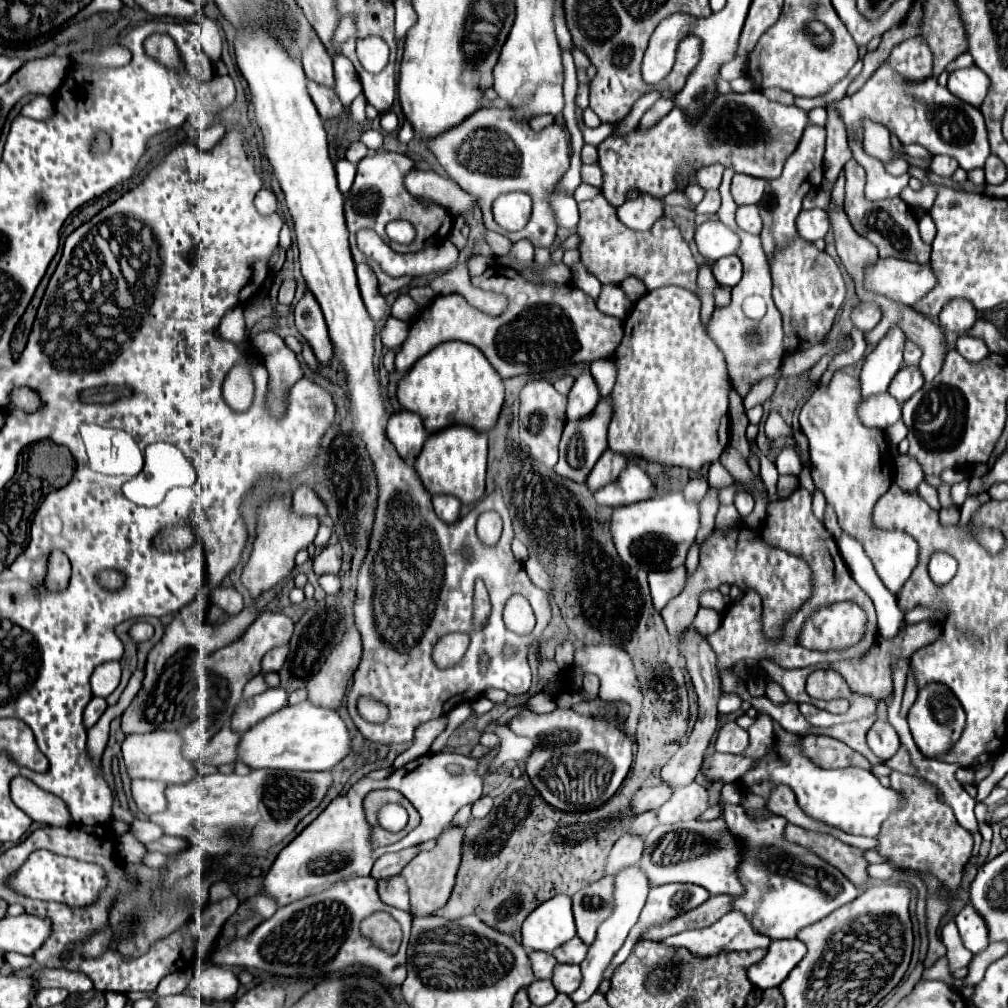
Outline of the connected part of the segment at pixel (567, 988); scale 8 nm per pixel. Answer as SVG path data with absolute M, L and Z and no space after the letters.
M557 965L551 981L559 993L573 993L581 985L579 965Z

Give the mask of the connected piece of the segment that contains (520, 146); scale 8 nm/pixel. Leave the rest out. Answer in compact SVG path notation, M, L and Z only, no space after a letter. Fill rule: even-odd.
M479 109L479 111L471 113L461 125L451 127L449 131L437 135L435 139L427 139L427 147L433 151L433 155L441 163L441 167L447 171L447 177L451 177L455 183L459 183L459 187L463 187L465 191L479 197L483 221L485 221L487 229L509 237L513 243L517 243L519 239L529 239L535 247L551 247L551 243L555 239L555 231L557 231L555 213L551 209L551 193L555 191L557 183L563 179L563 175L569 169L569 139L567 139L567 133L559 125L555 125L555 123L547 125L545 133L543 131L535 133L535 131L531 131L531 127L527 123L515 123L509 109ZM509 191L523 191L523 193L531 195L531 199L533 199L533 213L531 213L529 223L521 231L515 231L515 233L509 233L503 227L499 227L491 213L493 201L499 195L509 193Z

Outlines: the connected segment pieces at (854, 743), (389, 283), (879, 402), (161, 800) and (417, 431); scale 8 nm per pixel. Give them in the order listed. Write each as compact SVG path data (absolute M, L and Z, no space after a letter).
M873 713L871 717L865 717L865 719L857 719L857 721L851 721L851 723L835 725L831 729L819 729L819 731L811 731L811 733L815 733L815 735L823 733L823 735L831 735L835 739L841 739L843 743L847 743L855 751L861 751L871 761L872 765L879 765L883 764L884 761L873 755L871 749L865 743L865 733L871 727L871 723L875 723L875 721L877 721L877 713Z
M373 265L373 271L377 273L377 277L379 277L379 291L383 293L383 295L389 295L389 293L393 293L393 291L399 291L399 289L403 289L405 285L409 285L409 281L411 281L411 277L389 277L387 273L383 273L379 267L375 267Z
M889 393L871 395L861 399L857 415L863 425L885 429L901 419L901 405Z
M133 779L131 781L131 793L135 799L135 805L141 813L153 815L159 811L165 811L165 783L159 781L145 781L145 779Z
M399 411L389 417L387 439L395 445L397 453L407 463L413 463L427 439L427 431L425 431L419 415L411 413L411 411Z

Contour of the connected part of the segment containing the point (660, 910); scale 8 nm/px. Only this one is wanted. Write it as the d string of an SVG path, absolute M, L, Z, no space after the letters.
M669 883L669 885L659 885L659 887L651 887L647 903L639 915L639 921L633 925L629 937L625 939L623 947L619 949L619 953L613 957L609 969L605 971L605 979L611 979L611 973L615 971L615 967L619 967L619 963L623 963L631 949L633 943L649 929L655 925L663 925L671 919L675 919L677 915L683 915L695 907L699 907L701 903L705 903L709 897L709 893L699 887L699 885L689 885L689 883Z

